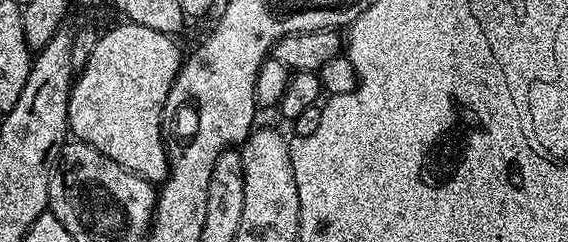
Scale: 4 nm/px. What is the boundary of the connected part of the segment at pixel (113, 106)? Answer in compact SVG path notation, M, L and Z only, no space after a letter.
M123 24L97 36L90 59L86 59L84 68L73 80L68 100L68 128L75 140L85 141L128 172L137 173L153 183L162 183L168 178L168 151L164 148L162 136L164 104L170 95L170 87L180 73L182 53L180 57L180 49L169 34L154 31L154 27Z

